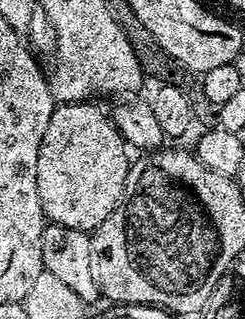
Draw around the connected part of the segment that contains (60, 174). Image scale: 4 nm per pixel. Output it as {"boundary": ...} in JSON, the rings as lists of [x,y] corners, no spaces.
{"boundary":[[[87,101],[84,103],[58,103],[55,106],[52,117],[48,121],[48,129],[44,129],[44,137],[40,145],[40,153],[36,161],[36,185],[38,186],[38,196],[40,197],[40,205],[42,206],[42,214],[51,224],[59,227],[67,227],[68,229],[76,229],[93,233],[104,220],[117,209],[119,203],[123,200],[125,193],[125,177],[129,173],[131,160],[126,159],[126,151],[128,152],[127,144],[124,142],[122,135],[118,132],[117,127],[113,122],[97,107],[97,102]]]}

